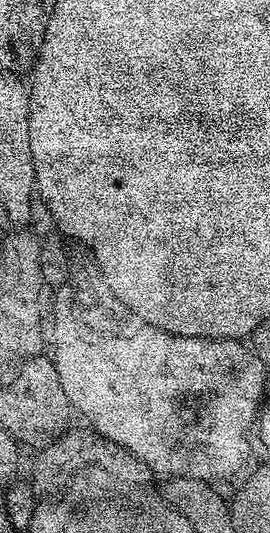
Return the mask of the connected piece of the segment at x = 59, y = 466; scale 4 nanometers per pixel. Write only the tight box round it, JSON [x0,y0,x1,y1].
[30,428,154,496]

